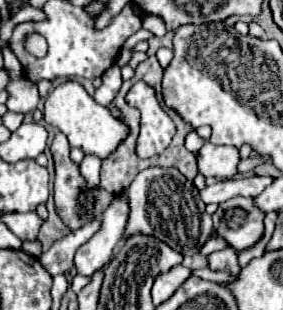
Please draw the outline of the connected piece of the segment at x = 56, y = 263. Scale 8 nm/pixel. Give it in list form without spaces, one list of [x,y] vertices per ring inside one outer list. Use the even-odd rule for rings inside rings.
[[[96,218],[92,222],[88,222],[84,228],[78,228],[70,234],[66,234],[60,242],[56,242],[48,252],[44,252],[40,256],[40,264],[52,274],[64,274],[68,272],[74,264],[72,264],[72,258],[74,258],[74,252],[78,246],[82,246],[92,234],[96,234],[100,230],[102,222]]]

